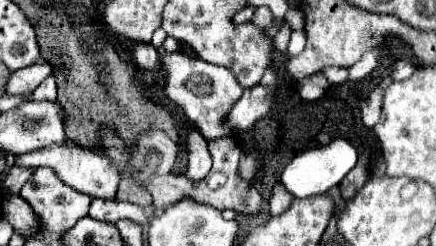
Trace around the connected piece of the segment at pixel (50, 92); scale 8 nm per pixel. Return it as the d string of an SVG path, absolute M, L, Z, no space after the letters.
M47 76L45 82L33 92L33 100L55 100L57 98L57 84L55 84L55 76Z

